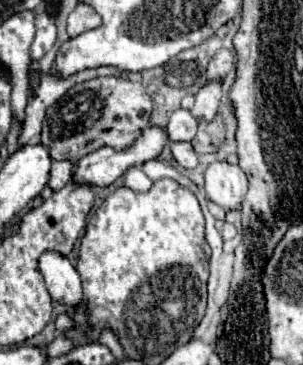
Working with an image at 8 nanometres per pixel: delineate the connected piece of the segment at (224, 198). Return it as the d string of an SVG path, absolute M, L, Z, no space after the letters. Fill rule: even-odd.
M214 162L206 170L206 196L222 210L238 210L248 192L248 178L240 166L228 162Z

